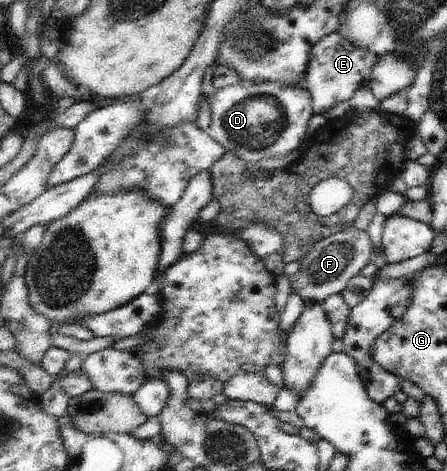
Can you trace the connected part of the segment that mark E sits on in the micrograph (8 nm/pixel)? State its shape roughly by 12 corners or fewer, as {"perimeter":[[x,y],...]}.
{"perimeter":[[342,29],[312,51],[316,114],[370,84],[376,53]]}

